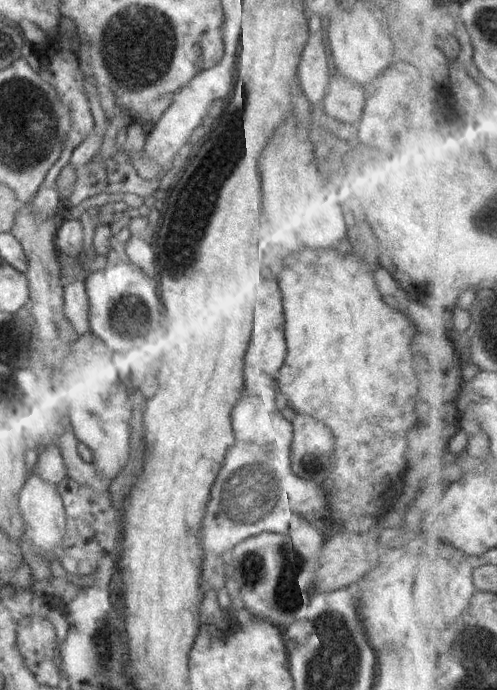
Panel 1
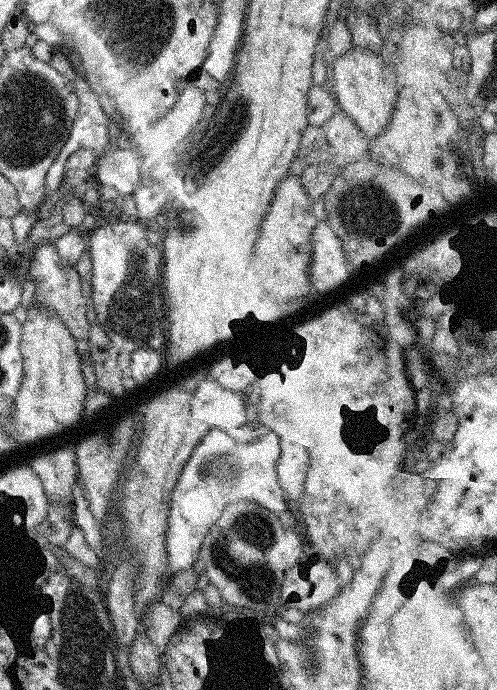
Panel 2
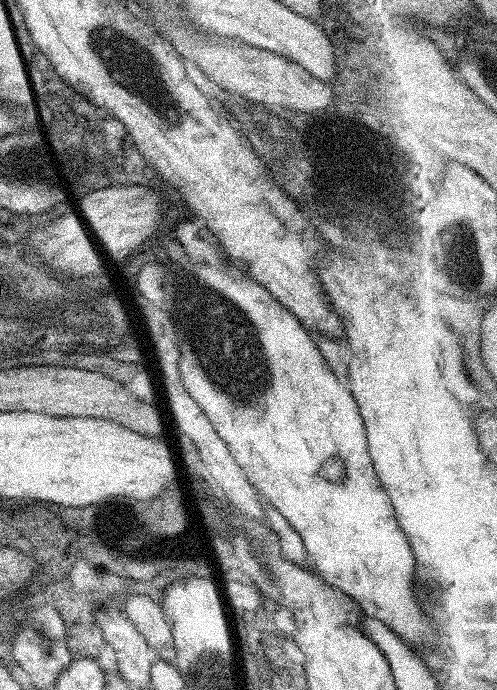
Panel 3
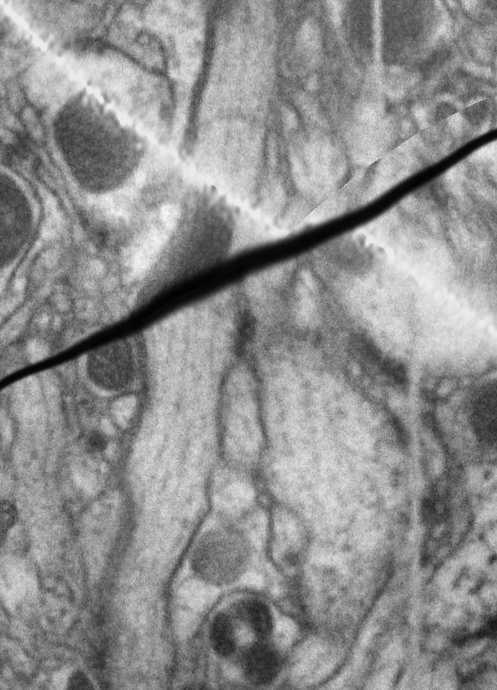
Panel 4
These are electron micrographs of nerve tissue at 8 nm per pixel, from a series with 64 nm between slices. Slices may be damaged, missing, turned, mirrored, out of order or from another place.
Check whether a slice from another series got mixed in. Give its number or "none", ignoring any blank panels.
3

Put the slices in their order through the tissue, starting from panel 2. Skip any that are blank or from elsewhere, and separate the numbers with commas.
2, 4, 1

